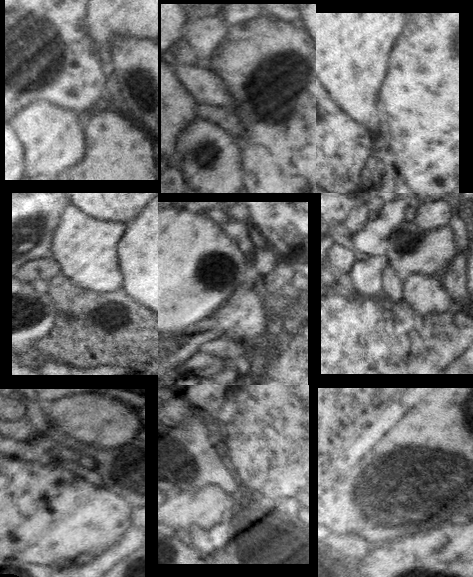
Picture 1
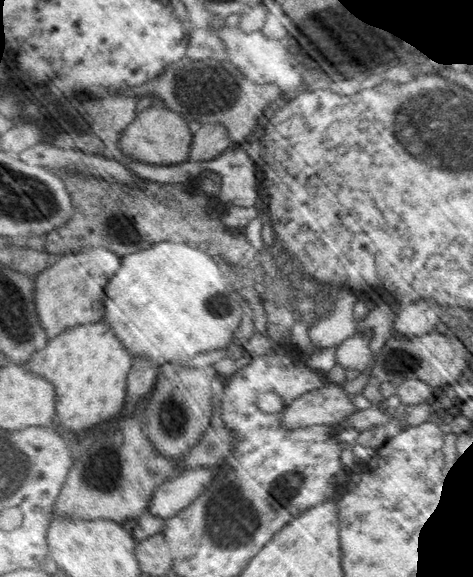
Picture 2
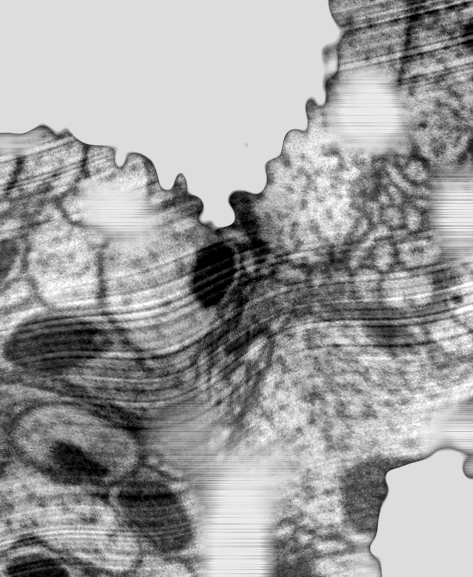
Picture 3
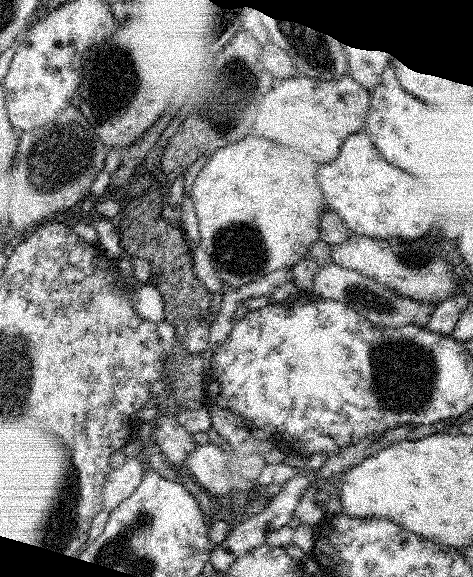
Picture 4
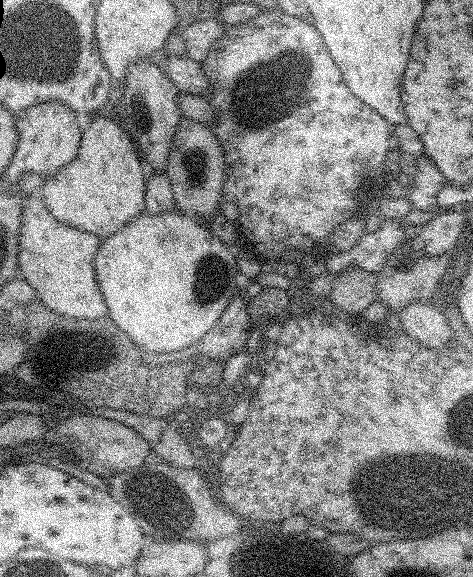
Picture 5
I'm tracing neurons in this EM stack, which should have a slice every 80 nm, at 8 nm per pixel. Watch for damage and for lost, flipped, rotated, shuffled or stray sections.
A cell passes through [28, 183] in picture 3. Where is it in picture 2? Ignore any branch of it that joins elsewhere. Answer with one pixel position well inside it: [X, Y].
[20, 399]

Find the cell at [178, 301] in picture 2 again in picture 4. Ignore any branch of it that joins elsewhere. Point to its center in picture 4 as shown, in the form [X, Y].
[257, 205]

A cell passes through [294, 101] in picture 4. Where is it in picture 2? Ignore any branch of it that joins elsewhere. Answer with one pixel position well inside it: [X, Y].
[71, 291]

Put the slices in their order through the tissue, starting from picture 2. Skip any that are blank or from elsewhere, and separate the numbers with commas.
2, 1, 5, 3, 4

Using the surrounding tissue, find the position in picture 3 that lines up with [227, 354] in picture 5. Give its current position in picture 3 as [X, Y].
[230, 345]

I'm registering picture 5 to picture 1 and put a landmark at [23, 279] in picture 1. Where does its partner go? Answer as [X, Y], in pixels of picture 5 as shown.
[3, 294]

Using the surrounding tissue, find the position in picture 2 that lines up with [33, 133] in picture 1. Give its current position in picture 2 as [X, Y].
[0, 394]

